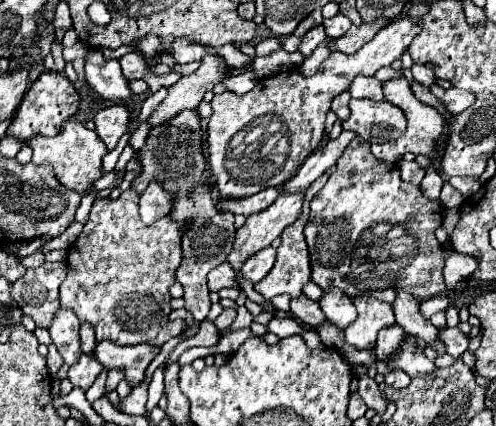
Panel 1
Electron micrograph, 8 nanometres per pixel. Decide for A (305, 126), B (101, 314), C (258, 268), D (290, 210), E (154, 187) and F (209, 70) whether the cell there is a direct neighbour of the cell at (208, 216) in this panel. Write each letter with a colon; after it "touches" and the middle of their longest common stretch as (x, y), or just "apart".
A: touches (205, 154)
B: touches (182, 242)
C: apart
D: touches (232, 245)
E: touches (166, 190)
F: touches (173, 117)

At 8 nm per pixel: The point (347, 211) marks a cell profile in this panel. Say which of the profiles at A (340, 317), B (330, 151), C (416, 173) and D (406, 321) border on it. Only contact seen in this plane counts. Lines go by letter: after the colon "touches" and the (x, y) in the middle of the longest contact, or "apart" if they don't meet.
A: touches (340, 290)
B: touches (344, 149)
C: touches (403, 179)
D: touches (407, 293)

